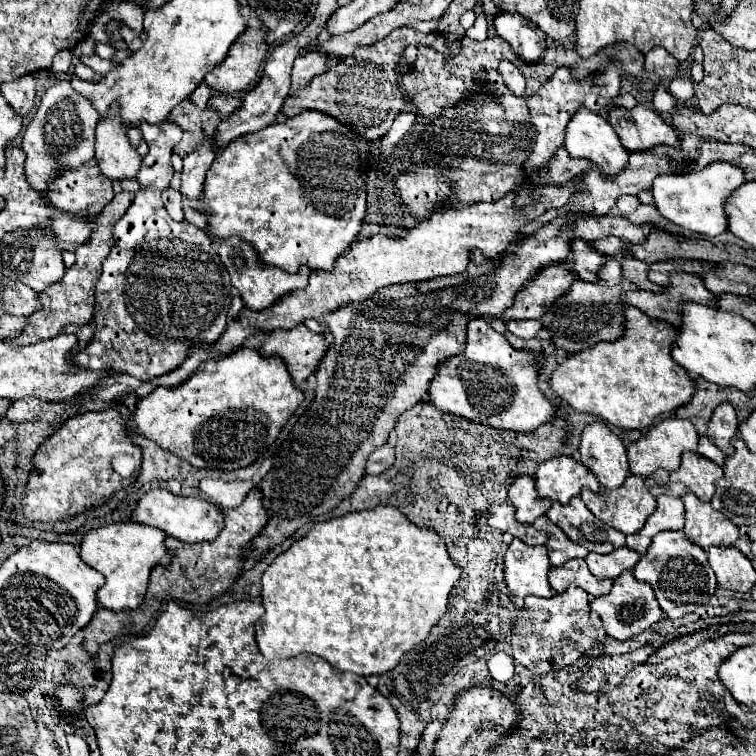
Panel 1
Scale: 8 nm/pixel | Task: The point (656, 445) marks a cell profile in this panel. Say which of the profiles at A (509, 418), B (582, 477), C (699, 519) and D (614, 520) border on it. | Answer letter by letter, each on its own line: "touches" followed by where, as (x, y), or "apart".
A: apart
B: apart
C: apart
D: touches (639, 475)

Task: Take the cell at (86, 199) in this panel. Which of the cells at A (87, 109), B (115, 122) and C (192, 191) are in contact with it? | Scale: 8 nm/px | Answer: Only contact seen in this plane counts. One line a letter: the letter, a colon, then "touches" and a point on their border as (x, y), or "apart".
A: touches (65, 168)
B: touches (101, 169)
C: apart

